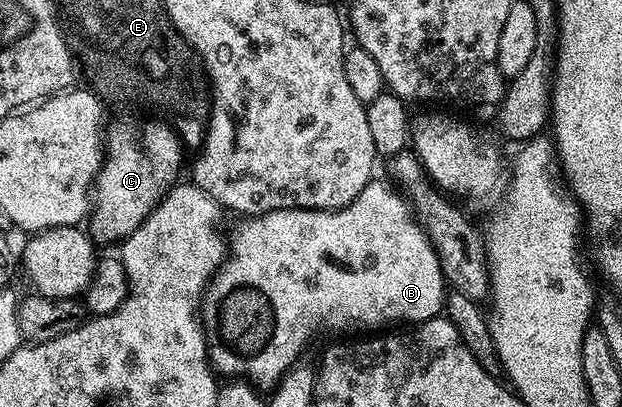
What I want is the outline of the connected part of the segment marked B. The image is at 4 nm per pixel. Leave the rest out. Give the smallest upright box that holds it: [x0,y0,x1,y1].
[200,179,448,387]

